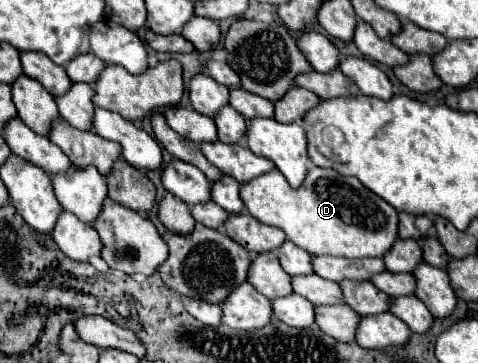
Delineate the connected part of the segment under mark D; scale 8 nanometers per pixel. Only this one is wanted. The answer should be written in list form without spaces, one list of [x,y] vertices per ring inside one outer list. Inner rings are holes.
[[[311,165],[299,189],[291,189],[277,169],[241,185],[239,197],[255,219],[285,231],[297,247],[311,255],[335,255],[349,259],[383,257],[397,239],[397,209],[363,187],[359,179],[339,175],[335,169]]]

